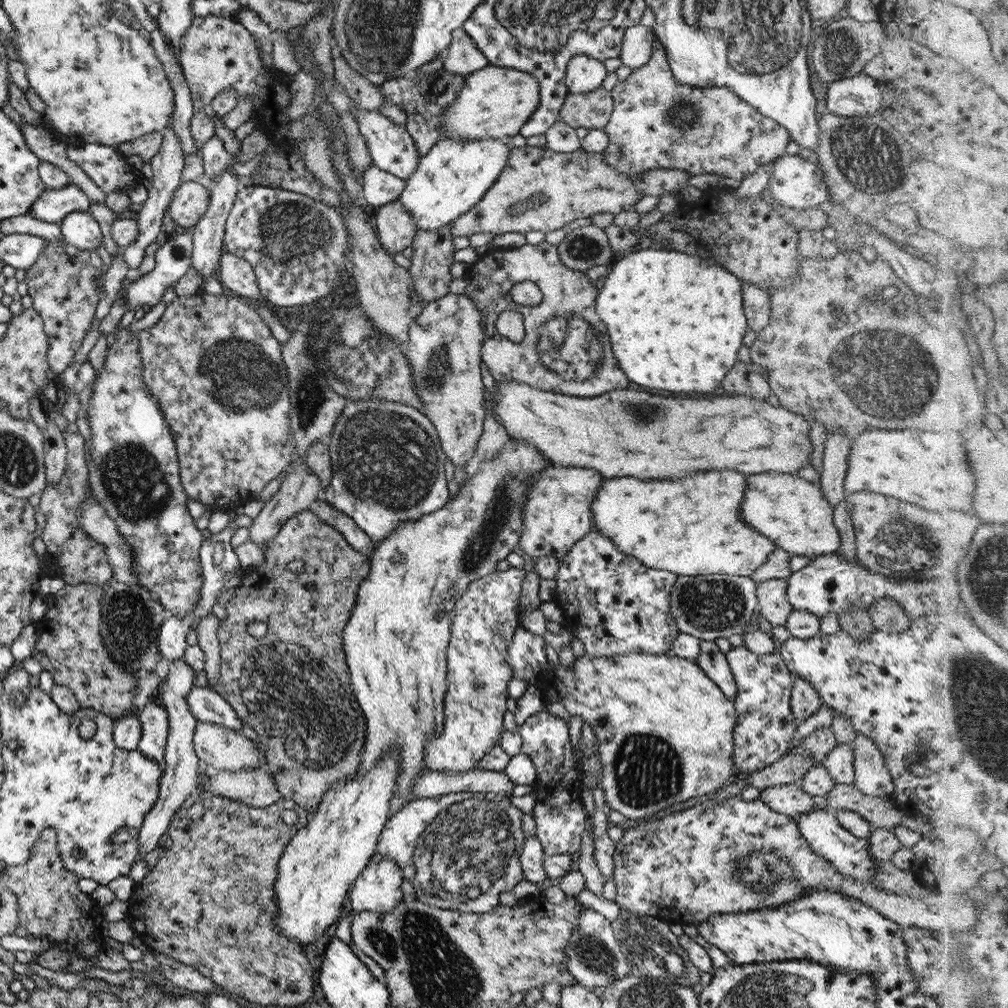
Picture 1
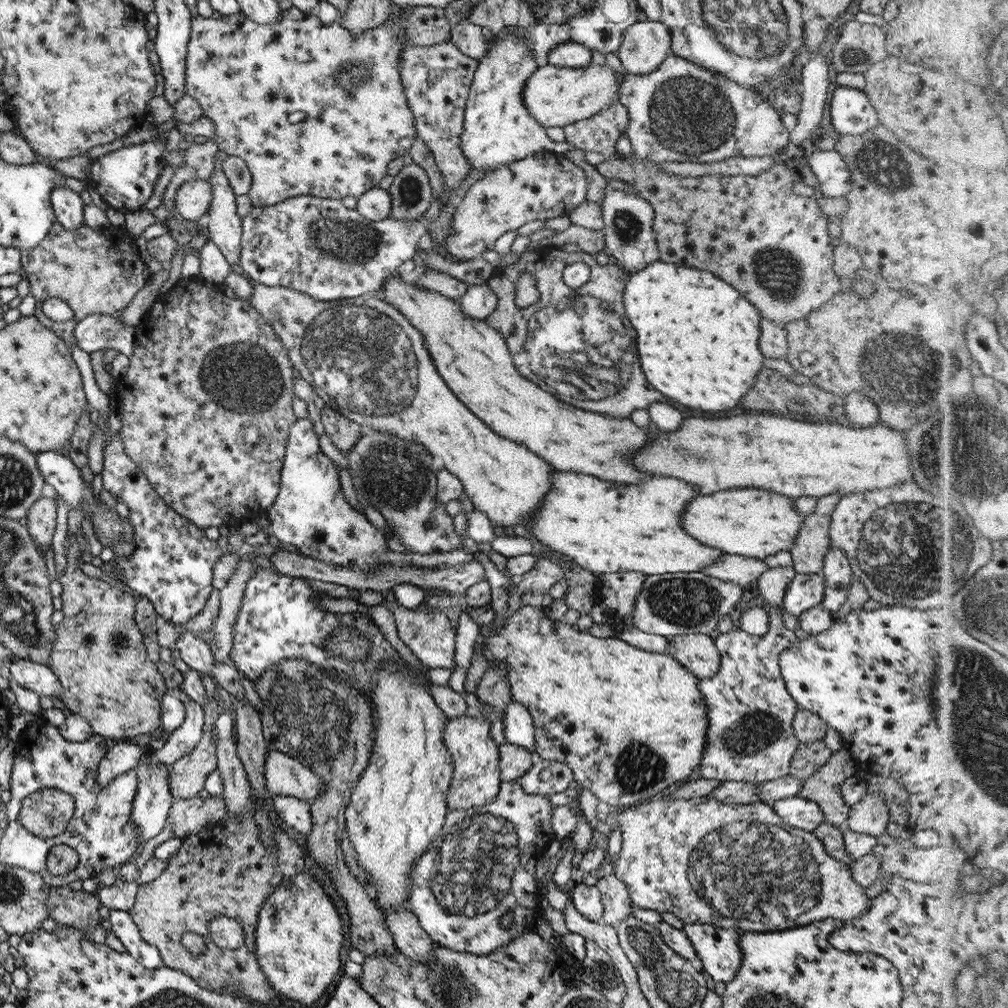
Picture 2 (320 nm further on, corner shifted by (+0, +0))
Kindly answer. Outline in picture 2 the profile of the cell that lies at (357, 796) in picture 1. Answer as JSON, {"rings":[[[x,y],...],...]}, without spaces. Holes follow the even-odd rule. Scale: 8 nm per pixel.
{"rings":[[[303,870],[291,878],[285,878],[279,886],[264,900],[258,912],[255,925],[254,953],[261,972],[265,975],[271,988],[276,992],[276,998],[286,998],[310,1006],[315,1002],[325,988],[333,982],[339,970],[339,950],[343,944],[341,919],[333,907],[329,897],[323,893],[321,885],[311,875]]]}

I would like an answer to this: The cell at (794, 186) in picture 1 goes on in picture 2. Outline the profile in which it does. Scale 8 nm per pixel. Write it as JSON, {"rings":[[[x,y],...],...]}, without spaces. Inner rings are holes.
{"rings":[[[815,148],[805,156],[819,184],[815,186],[816,196],[836,198],[847,195],[851,188],[849,169],[835,149],[821,151]]]}

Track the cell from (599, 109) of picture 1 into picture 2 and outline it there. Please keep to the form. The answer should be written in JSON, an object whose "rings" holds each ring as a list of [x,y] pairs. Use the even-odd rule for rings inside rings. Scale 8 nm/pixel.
{"rings":[[[618,101],[573,124],[563,126],[565,141],[581,151],[599,152],[605,161],[618,157],[617,140],[624,136],[628,112]]]}

